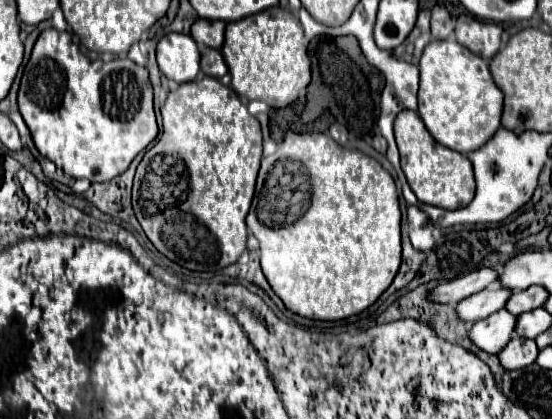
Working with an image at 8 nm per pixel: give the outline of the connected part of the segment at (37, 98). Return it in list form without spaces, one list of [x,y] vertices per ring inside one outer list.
[[[42,31],[32,49],[30,61],[24,67],[18,105],[38,151],[70,177],[88,179],[92,183],[110,181],[122,175],[130,167],[132,159],[158,135],[154,93],[148,79],[148,69],[130,59],[90,59],[80,51],[72,39],[72,33],[68,31]]]

